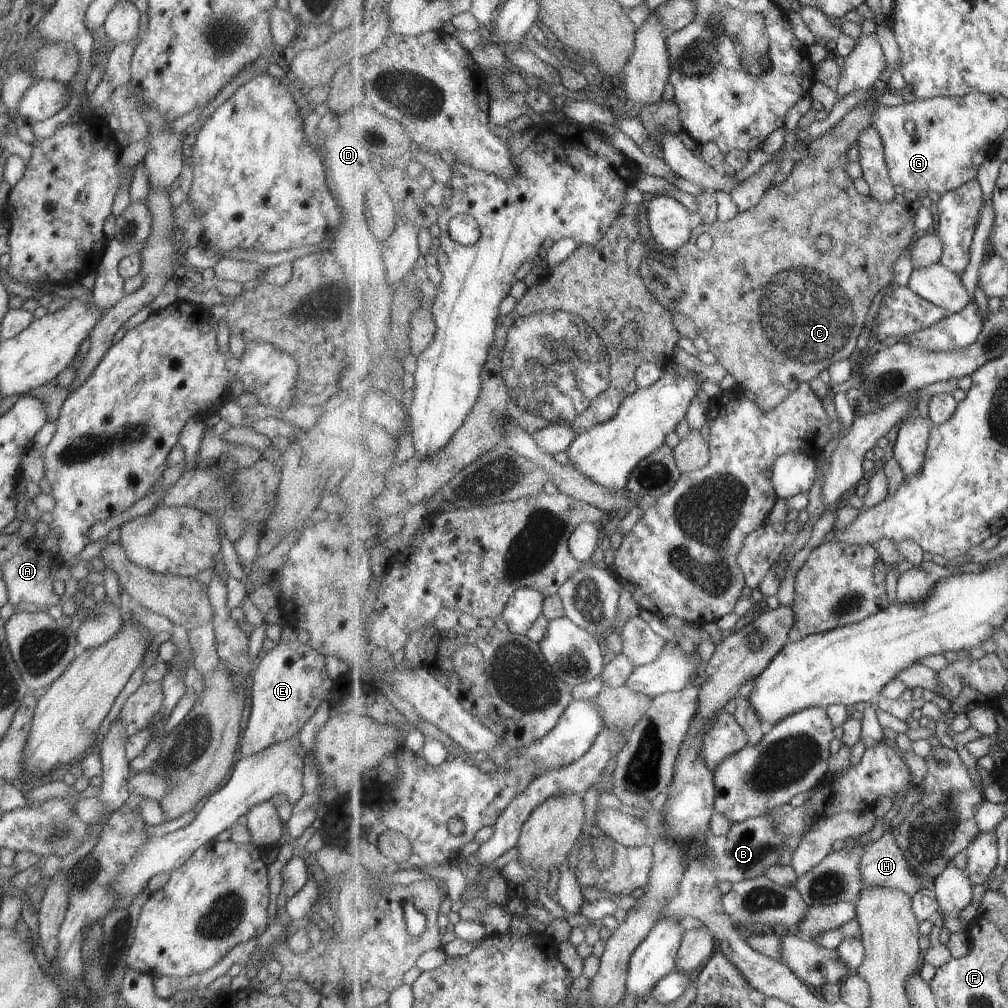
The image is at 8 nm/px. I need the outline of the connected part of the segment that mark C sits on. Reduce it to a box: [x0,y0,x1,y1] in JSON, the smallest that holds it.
[641,101,919,412]

